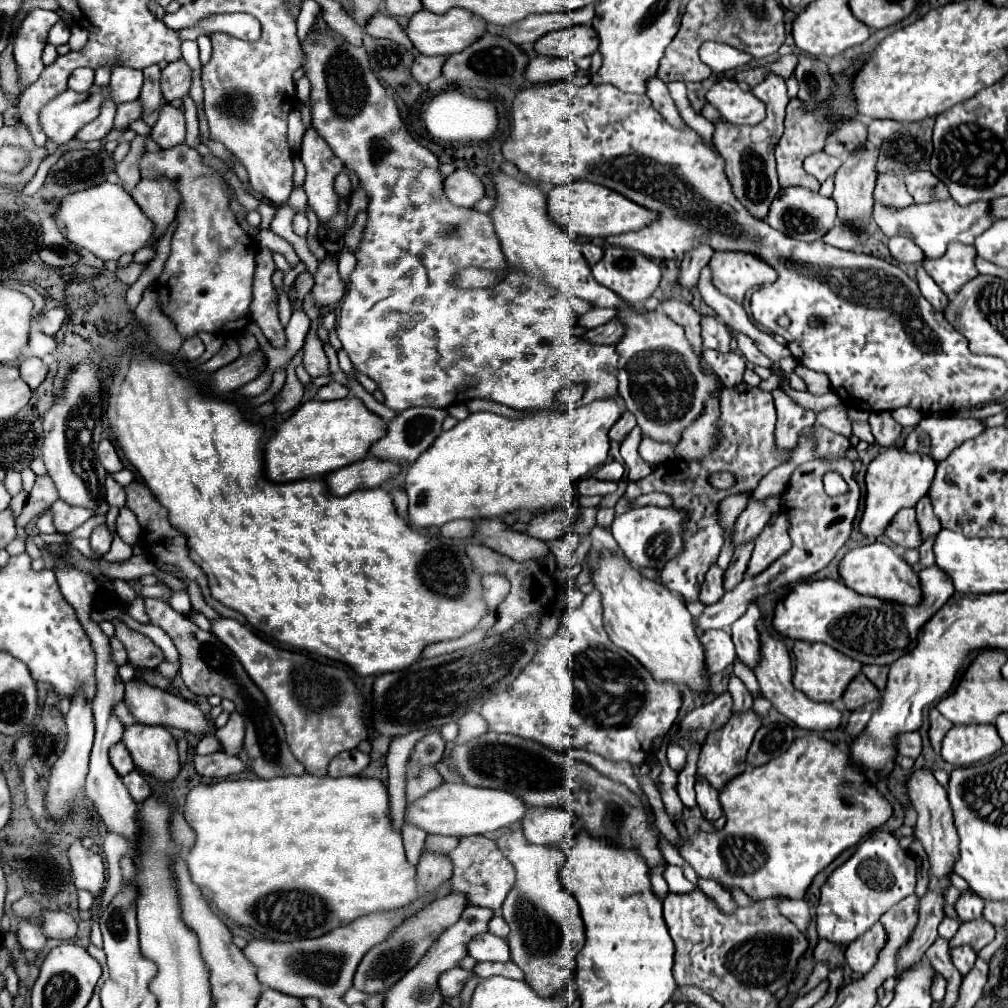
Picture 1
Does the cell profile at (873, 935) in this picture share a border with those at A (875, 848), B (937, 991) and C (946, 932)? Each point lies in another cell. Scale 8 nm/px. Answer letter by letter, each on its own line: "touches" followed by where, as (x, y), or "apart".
A: touches (861, 935)
B: apart
C: apart

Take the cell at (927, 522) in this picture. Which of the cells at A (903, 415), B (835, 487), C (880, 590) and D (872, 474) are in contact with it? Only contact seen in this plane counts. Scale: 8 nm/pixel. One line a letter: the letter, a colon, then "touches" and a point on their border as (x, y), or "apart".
A: apart
B: apart
C: apart
D: touches (920, 499)

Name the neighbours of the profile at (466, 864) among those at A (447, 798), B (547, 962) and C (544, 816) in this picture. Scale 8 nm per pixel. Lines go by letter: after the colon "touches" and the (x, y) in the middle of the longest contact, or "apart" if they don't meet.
A: touches (471, 835)
B: touches (514, 871)
C: apart

